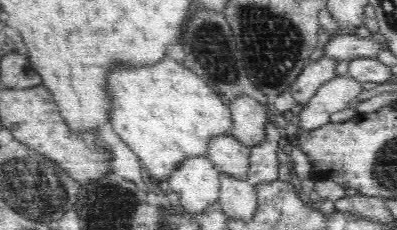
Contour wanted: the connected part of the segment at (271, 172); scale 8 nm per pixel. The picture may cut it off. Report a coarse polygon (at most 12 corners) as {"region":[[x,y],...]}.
{"region":[[267,122],[265,140],[250,149],[248,182],[279,180],[284,137]]}

